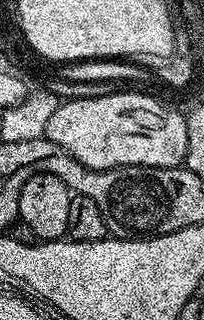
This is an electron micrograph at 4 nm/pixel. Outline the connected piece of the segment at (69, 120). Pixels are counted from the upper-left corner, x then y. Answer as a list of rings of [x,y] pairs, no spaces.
[[[132,89],[128,93],[116,93],[108,97],[96,97],[95,99],[68,99],[59,102],[59,105],[52,117],[48,119],[45,138],[52,140],[56,145],[60,145],[69,155],[76,157],[76,161],[80,161],[80,165],[84,165],[88,169],[96,169],[103,171],[104,169],[116,169],[117,167],[180,167],[185,164],[186,150],[188,149],[188,129],[186,128],[186,116],[179,118],[177,115],[164,111],[162,107],[158,107],[157,103],[152,103],[148,94],[138,89]]]

